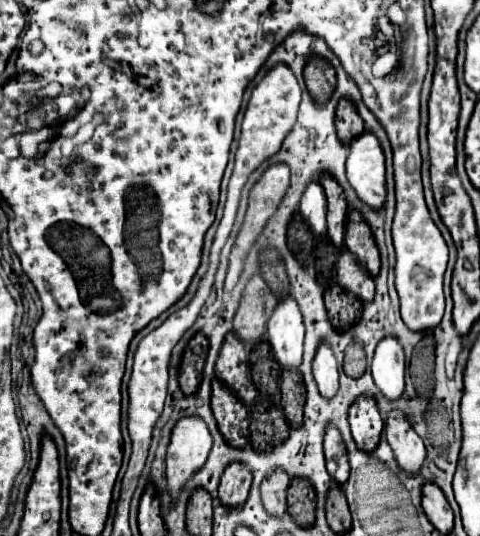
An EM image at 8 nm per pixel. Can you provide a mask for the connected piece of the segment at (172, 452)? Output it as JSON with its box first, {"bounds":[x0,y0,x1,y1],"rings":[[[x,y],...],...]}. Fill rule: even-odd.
{"bounds":[167,417,211,495],"rings":[[[183,417],[175,423],[167,447],[169,495],[179,495],[187,479],[203,467],[211,451],[211,435],[203,419]]]}

